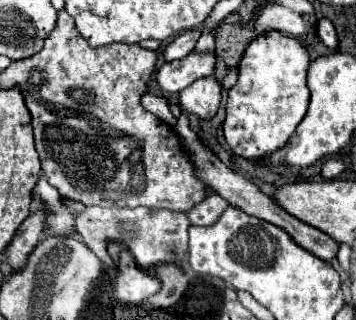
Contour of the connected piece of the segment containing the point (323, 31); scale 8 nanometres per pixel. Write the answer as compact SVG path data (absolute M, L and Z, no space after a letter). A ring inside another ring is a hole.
M326 18L318 20L316 34L318 34L318 38L320 38L328 48L336 48L338 38L336 38L336 30L334 30L334 26L332 26L332 22L330 22L330 20L326 20Z

